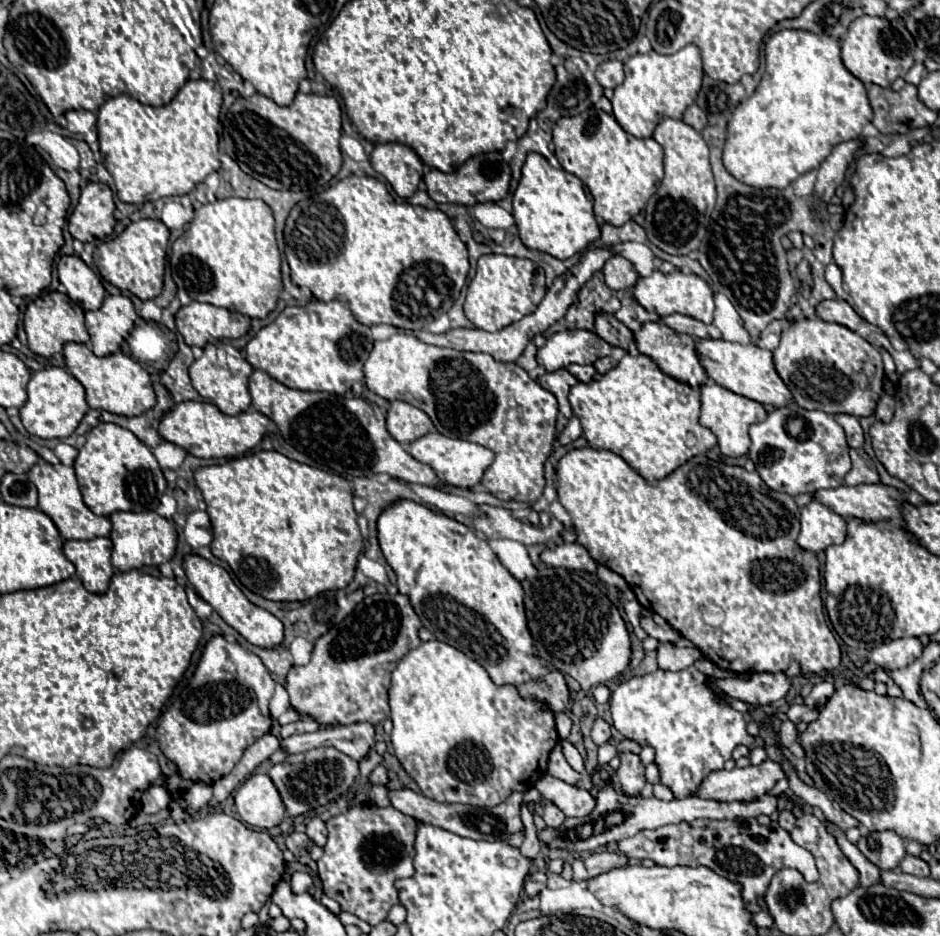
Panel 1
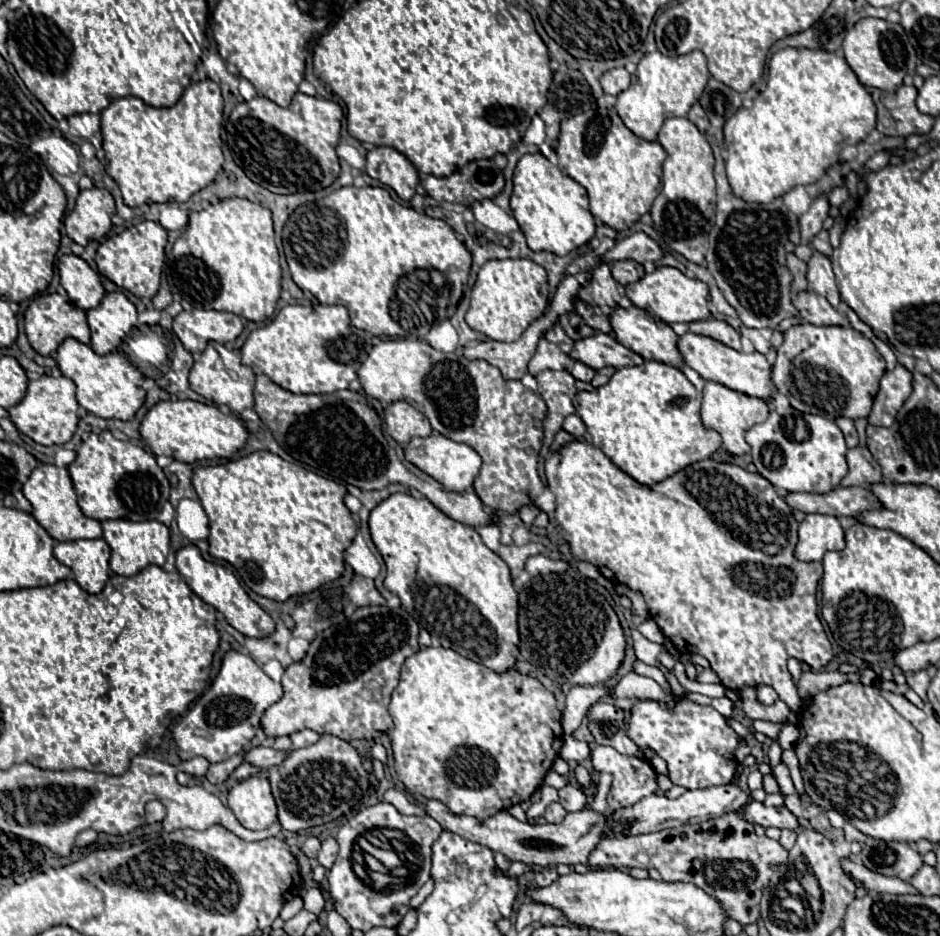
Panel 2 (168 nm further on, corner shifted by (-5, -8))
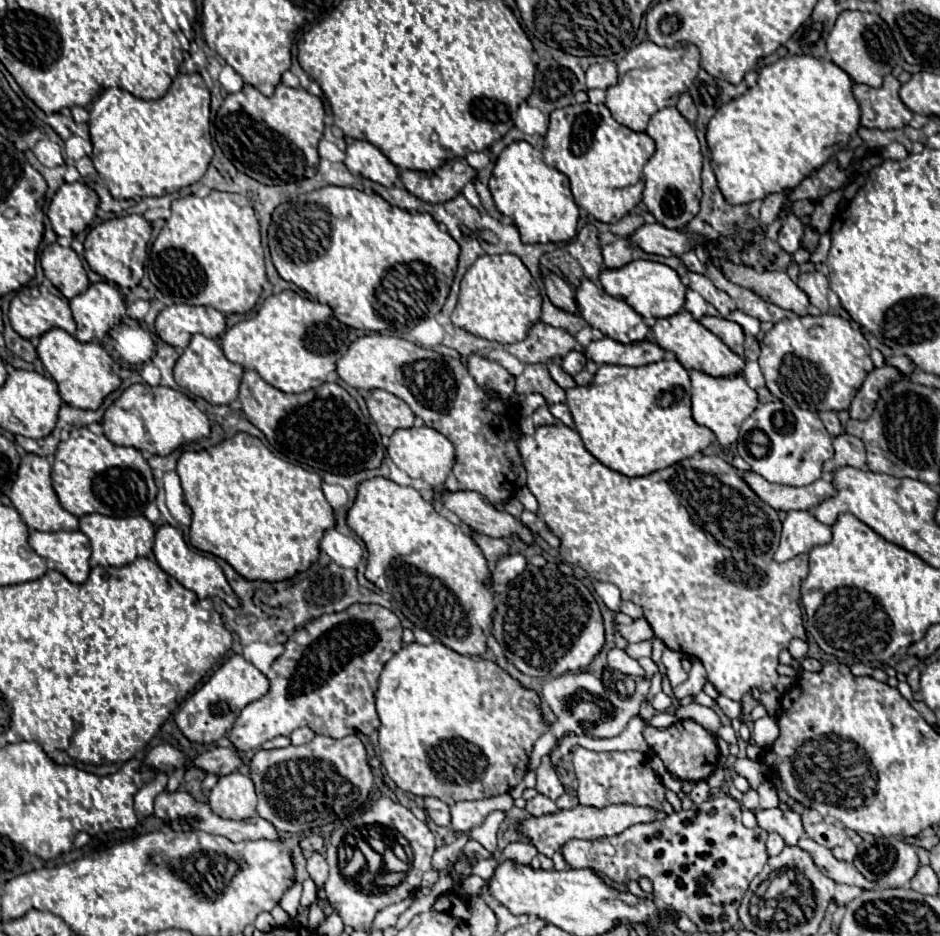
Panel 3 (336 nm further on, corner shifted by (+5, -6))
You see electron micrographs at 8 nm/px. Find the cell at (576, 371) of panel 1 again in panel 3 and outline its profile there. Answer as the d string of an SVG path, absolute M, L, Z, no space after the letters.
M572 350L572 352L568 352L568 354L562 358L562 368L564 368L564 372L568 372L570 376L578 374L584 366L586 366L586 356L584 356L582 352Z

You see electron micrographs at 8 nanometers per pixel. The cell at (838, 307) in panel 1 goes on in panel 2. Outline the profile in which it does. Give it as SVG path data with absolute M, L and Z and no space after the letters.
M798 292L794 296L794 308L798 310L800 322L816 326L844 326L844 316L838 314L824 296L814 292Z

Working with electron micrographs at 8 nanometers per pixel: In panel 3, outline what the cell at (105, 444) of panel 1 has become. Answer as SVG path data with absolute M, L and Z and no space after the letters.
M72 428L70 440L58 444L56 460L52 466L52 480L54 490L58 494L60 504L74 516L86 516L86 514L104 514L114 518L128 518L128 516L142 516L146 506L154 502L156 498L156 484L152 478L152 470L148 462L142 458L142 454L136 448L116 446L112 444L104 434L96 434L90 428Z

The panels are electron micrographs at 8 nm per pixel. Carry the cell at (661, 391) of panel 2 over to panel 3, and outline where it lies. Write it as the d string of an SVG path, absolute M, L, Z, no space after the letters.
M660 360L654 364L630 368L604 364L598 368L594 380L588 386L576 386L566 390L566 404L572 412L574 424L586 450L596 456L604 466L624 476L648 476L656 470L668 468L674 462L702 452L714 438L712 430L698 426L690 412L690 376L678 360Z

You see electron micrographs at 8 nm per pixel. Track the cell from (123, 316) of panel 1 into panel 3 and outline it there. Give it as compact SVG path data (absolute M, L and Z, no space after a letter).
M108 282L90 284L84 294L70 300L70 308L78 326L76 340L80 342L100 342L126 316L124 300Z

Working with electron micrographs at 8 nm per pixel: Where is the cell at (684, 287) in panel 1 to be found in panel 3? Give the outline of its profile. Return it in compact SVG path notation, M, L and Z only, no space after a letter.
M634 260L622 268L616 270L602 270L600 274L600 284L602 288L624 302L628 302L640 316L644 318L670 318L684 310L686 302L686 286L678 278L678 274L660 262L650 262L650 260Z

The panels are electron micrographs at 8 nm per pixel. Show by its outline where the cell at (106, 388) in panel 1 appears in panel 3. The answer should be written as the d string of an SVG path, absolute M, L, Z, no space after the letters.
M52 328L38 340L38 358L42 360L44 368L50 372L50 376L58 382L60 396L66 404L82 408L82 410L98 410L108 394L120 388L122 380L118 376L120 366L108 356L108 352L94 342L82 344L68 332L60 328Z

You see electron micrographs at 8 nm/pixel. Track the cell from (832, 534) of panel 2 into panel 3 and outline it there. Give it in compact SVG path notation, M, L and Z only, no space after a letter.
M788 512L784 520L780 548L774 554L776 562L786 562L798 554L810 552L810 548L828 544L832 540L830 526L822 524L812 512Z

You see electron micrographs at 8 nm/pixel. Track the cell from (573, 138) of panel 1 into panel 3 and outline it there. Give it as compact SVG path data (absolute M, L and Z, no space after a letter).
M572 104L550 114L550 126L544 136L544 162L562 174L568 176L574 200L580 208L584 208L590 216L600 222L616 224L622 216L632 212L640 200L644 190L644 174L642 166L654 154L654 140L644 132L632 132L626 126L618 124L610 110L604 104Z

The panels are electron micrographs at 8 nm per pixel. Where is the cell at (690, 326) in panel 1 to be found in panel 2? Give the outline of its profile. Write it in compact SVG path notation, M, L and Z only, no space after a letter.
M698 320L698 322L692 322L690 332L710 336L710 338L714 338L714 340L718 340L718 342L734 348L734 350L742 350L740 334L730 324L726 324L724 320Z

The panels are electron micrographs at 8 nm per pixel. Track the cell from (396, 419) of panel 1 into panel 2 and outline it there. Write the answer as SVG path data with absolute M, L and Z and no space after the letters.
M390 402L384 410L384 420L388 426L388 434L398 442L398 444L408 444L410 438L414 436L430 436L432 428L428 418L418 412L414 406L408 402Z

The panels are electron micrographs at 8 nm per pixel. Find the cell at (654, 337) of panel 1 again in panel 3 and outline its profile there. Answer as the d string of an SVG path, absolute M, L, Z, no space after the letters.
M584 282L580 284L580 288L576 290L576 302L580 308L580 316L596 330L600 330L604 336L620 342L620 344L636 344L636 342L644 342L650 336L650 326L644 324L644 318L630 308L624 300L616 300L610 294L606 294L596 282Z

